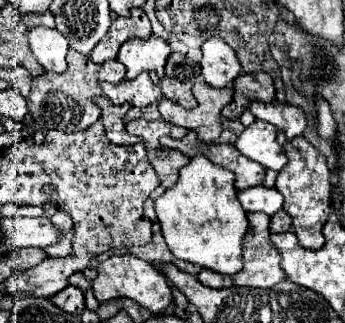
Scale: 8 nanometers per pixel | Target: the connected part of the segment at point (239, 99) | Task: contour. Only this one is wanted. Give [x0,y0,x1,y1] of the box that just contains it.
[223,72,275,118]

